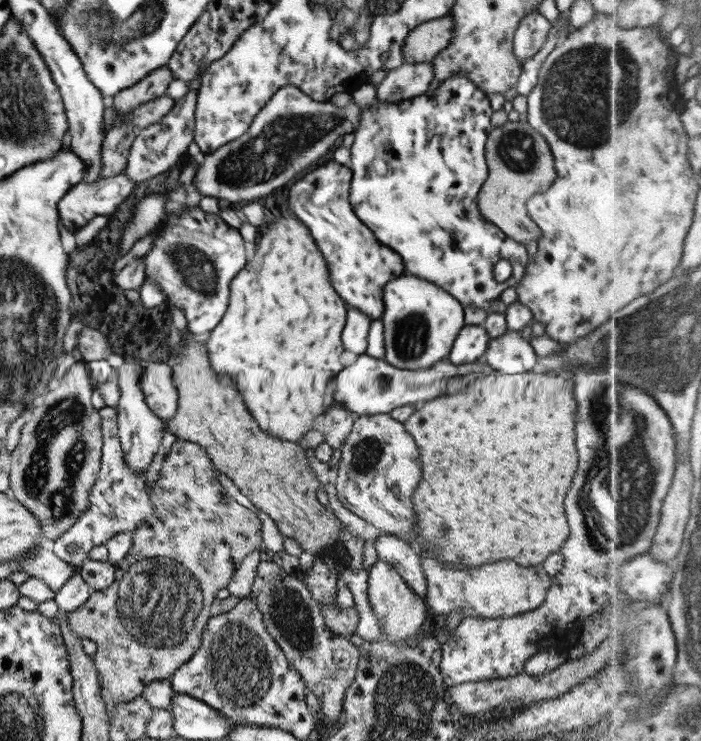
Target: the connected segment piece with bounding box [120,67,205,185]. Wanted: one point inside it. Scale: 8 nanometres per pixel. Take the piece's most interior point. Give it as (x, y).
(154, 150)

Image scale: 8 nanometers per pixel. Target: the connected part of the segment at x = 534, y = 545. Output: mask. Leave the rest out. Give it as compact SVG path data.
M533 370L519 374L501 374L488 372L475 378L473 382L453 395L443 395L433 400L427 400L419 411L415 411L407 420L402 422L405 432L413 438L419 450L419 470L421 480L411 494L413 514L417 516L417 530L414 534L419 536L420 550L430 551L435 561L440 561L445 567L451 569L473 569L485 562L509 560L523 568L538 568L549 554L557 552L561 542L567 536L567 524L563 514L563 498L571 484L571 476L577 466L577 454L573 446L573 412L575 400L571 398L573 382L563 375L555 375Z

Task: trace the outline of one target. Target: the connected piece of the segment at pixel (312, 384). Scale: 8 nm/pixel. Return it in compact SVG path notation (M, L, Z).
M275 214L269 216L265 225L266 230L261 235L253 256L245 262L243 268L229 283L228 303L222 318L217 323L217 326L211 330L209 338L205 341L205 350L207 352L207 360L209 360L209 368L215 374L229 376L247 408L247 412L251 414L253 420L258 424L259 428L269 434L269 436L277 437L279 440L287 440L291 443L297 443L307 430L311 430L313 420L322 414L326 405L327 390L332 383L334 376L343 368L339 361L339 355L344 350L341 344L341 331L344 327L347 313L347 304L333 292L333 288L329 286L329 272L327 272L327 264L314 243L313 236L310 235L309 230L305 228L305 224L299 222L295 216L287 214L287 216L280 216Z

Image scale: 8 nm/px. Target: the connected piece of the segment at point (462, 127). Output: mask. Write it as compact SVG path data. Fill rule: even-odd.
M456 72L456 74L452 74L452 76L440 82L439 87L433 91L432 96L421 94L409 98L410 100L403 100L393 105L377 103L375 88L368 83L363 84L356 91L353 91L350 96L352 102L362 108L362 116L359 122L357 122L357 128L353 130L353 142L349 148L350 159L348 167L351 172L351 181L348 200L349 206L351 206L351 212L369 228L374 234L374 237L383 246L387 246L387 248L390 248L401 257L405 273L415 275L417 278L429 281L436 287L442 288L443 291L447 291L447 293L453 296L461 306L473 305L489 312L490 302L495 299L499 300L502 290L515 285L515 283L521 279L528 257L523 244L515 242L515 240L505 236L505 234L494 224L491 224L477 208L475 196L477 196L479 189L483 188L488 172L484 157L485 140L487 140L487 136L492 129L489 123L492 111L487 95L481 92L481 89L473 84L469 78L466 78L466 74ZM499 260L507 260L511 266L510 276L503 282L496 282L493 278L493 266L496 262L499 262Z

